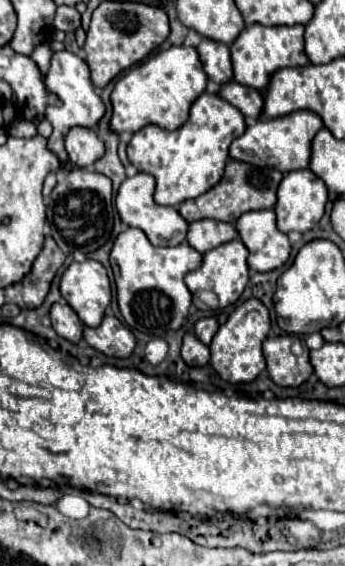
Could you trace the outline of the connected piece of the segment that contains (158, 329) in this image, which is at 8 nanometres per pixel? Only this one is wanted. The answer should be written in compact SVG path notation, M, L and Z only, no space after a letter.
M128 228L118 234L110 264L118 288L118 306L130 328L148 336L164 338L168 332L176 332L188 322L192 294L184 284L184 276L202 266L202 254L188 242L174 248L156 248L140 228Z

